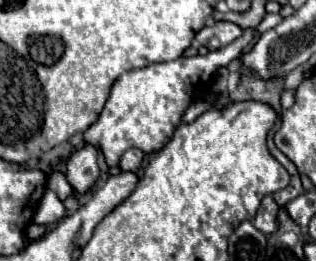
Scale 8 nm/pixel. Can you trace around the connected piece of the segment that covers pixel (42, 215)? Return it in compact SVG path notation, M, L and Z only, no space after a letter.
M45 190L43 198L39 202L39 208L37 208L35 216L33 216L33 222L35 224L43 224L43 226L51 226L51 224L59 222L63 216L65 216L63 202L55 196L55 192Z

